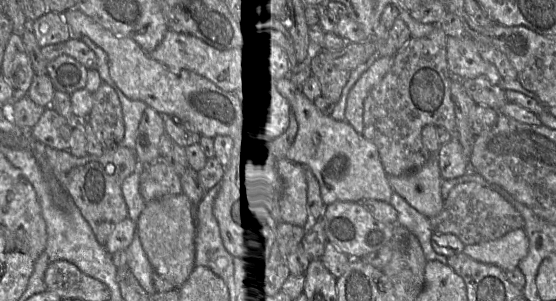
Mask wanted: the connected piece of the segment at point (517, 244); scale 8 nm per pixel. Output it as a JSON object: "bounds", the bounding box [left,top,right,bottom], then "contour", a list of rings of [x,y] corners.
{"bounds":[462,229,529,271],"contour":[[[517,229],[496,240],[465,245],[462,252],[476,261],[507,271],[518,267],[528,250],[529,239],[524,229]]]}

